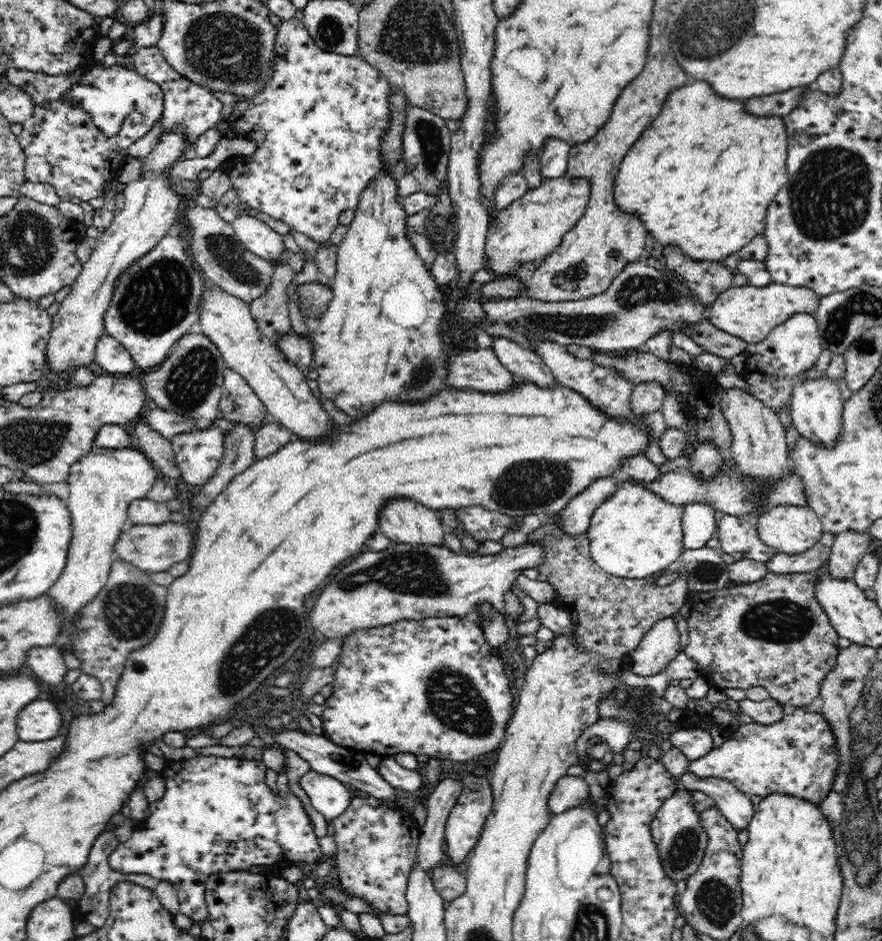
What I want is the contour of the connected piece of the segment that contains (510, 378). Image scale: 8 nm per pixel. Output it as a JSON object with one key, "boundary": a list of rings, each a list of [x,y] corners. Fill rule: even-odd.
{"boundary":[[[452,349],[446,352],[448,384],[456,388],[476,388],[482,392],[506,392],[520,382],[494,355],[492,349]],[[468,372],[468,382],[466,382]]]}

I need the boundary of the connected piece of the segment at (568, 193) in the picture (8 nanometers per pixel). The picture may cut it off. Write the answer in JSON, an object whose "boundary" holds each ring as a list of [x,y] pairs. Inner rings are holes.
{"boundary":[[[567,175],[556,178],[543,178],[540,186],[529,188],[524,196],[512,202],[508,208],[492,216],[491,225],[485,242],[485,253],[488,256],[486,267],[492,275],[516,276],[517,266],[522,262],[534,262],[540,264],[557,250],[563,237],[574,228],[578,219],[584,214],[591,195],[591,180],[587,176],[580,178],[568,178]]]}

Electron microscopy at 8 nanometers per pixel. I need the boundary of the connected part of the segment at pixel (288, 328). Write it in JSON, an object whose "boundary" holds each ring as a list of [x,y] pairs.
{"boundary":[[[281,260],[276,266],[274,278],[266,296],[260,300],[254,300],[249,306],[258,328],[274,342],[278,342],[282,337],[287,337],[293,332],[286,290],[294,277],[295,274],[290,265]]]}

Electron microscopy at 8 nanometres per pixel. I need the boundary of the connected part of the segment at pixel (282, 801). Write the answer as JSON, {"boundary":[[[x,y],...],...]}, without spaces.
{"boundary":[[[198,755],[179,762],[165,760],[165,766],[160,771],[165,783],[165,794],[149,805],[150,817],[139,822],[132,836],[121,842],[108,857],[111,870],[148,875],[171,882],[179,896],[180,912],[200,924],[209,918],[205,886],[212,876],[274,863],[283,866],[297,861],[317,864],[322,860],[323,852],[318,845],[320,838],[314,833],[308,814],[296,796],[282,796],[268,788],[265,782],[266,770],[267,766],[262,760],[254,759]]]}

